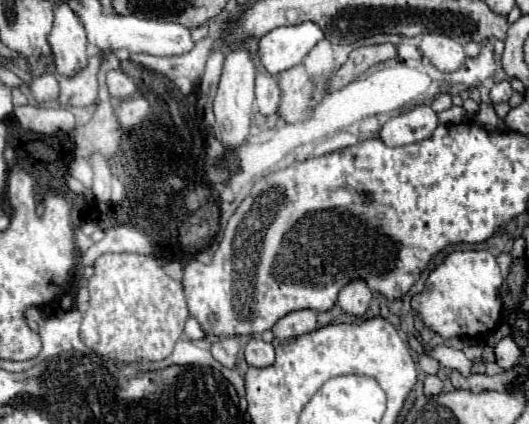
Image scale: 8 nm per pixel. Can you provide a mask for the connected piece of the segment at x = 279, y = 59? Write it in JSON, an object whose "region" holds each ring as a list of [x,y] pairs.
{"region":[[[312,21],[272,29],[260,39],[260,61],[272,75],[288,71],[302,63],[302,59],[320,39],[324,39],[324,33]]]}

